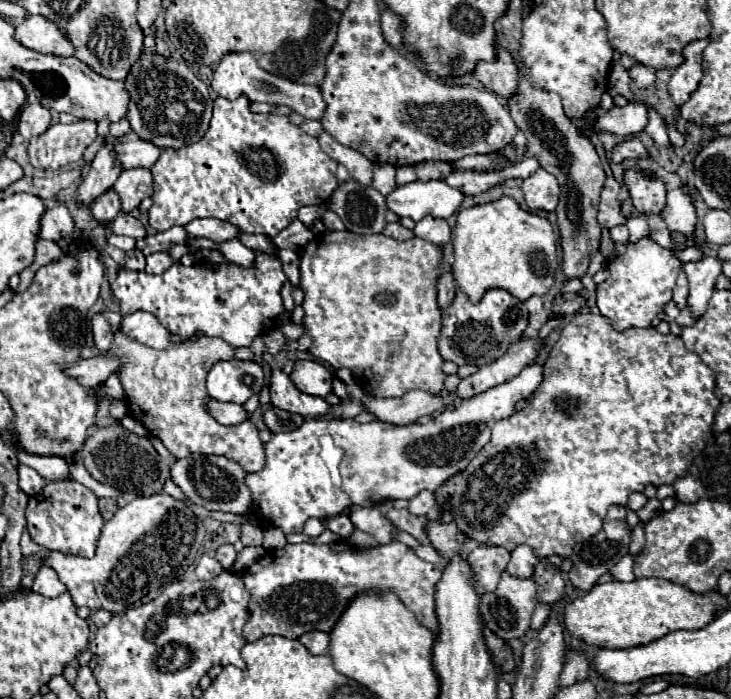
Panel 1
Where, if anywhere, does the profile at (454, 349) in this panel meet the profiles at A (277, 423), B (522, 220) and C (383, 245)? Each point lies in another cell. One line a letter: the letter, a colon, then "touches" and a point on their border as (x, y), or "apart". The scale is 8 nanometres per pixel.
A: apart
B: touches (488, 290)
C: touches (439, 335)

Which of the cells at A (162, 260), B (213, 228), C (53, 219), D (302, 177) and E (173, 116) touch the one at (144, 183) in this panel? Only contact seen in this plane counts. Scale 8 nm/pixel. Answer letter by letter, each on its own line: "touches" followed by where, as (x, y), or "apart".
A: apart
B: apart
C: apart
D: touches (152, 181)
E: apart

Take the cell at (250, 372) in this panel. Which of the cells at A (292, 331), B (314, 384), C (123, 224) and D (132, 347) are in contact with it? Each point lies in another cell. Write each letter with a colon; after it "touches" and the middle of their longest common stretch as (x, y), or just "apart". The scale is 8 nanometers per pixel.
A: apart
B: apart
C: apart
D: touches (209, 371)

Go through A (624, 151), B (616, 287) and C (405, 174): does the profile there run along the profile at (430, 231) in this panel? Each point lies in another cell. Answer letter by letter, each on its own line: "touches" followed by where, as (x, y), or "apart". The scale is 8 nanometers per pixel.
A: apart
B: apart
C: apart

